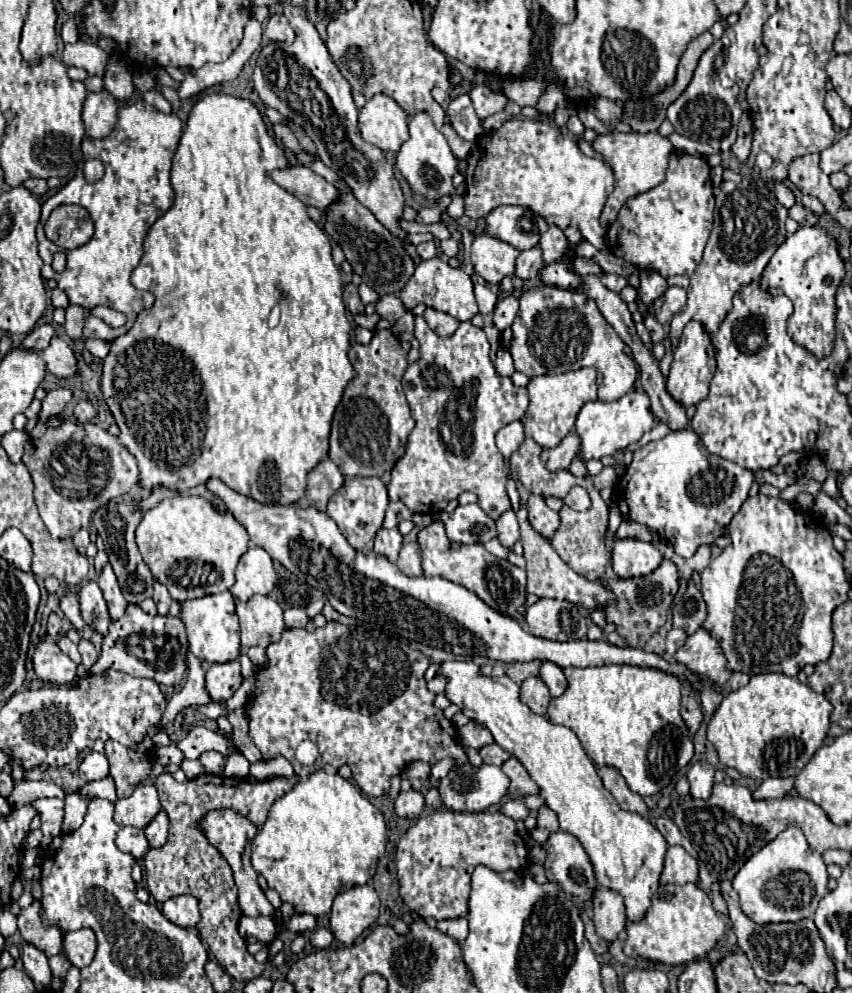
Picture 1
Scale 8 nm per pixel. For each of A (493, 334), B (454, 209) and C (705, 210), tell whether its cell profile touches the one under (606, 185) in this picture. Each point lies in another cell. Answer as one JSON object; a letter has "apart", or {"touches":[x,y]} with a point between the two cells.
{"A":"apart","B":{"touches":[464,204]},"C":{"touches":[605,237]}}

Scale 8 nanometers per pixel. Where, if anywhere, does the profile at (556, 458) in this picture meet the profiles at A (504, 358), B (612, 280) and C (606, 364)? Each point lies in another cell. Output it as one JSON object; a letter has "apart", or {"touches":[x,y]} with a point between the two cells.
{"A":"apart","B":"apart","C":"apart"}

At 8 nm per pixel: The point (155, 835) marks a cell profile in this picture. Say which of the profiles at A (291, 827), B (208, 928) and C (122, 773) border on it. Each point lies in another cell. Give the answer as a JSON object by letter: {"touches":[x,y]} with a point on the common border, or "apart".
{"A":"apart","B":{"touches":[167,831]},"C":"apart"}

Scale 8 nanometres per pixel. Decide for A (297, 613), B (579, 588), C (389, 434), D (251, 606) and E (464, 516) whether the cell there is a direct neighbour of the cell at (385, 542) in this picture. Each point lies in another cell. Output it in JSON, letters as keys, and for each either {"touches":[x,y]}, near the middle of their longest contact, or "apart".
{"A":"apart","B":"apart","C":"apart","D":"apart","E":"apart"}

